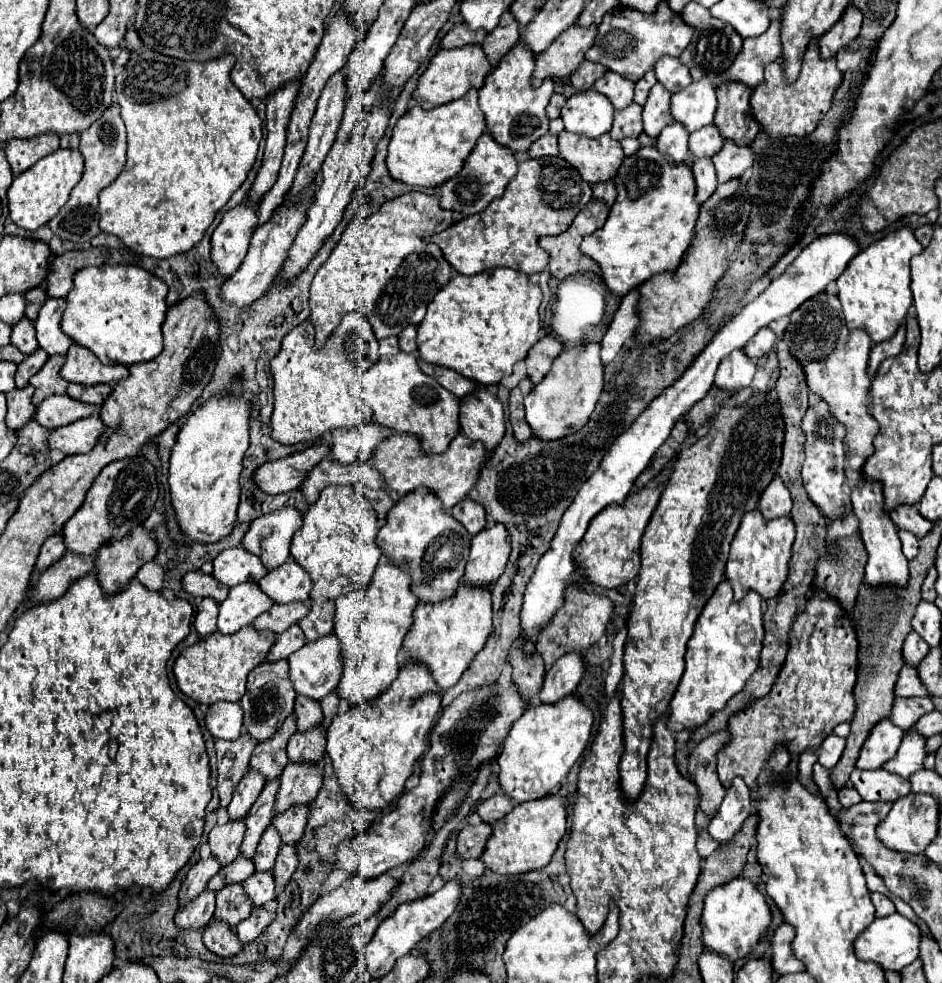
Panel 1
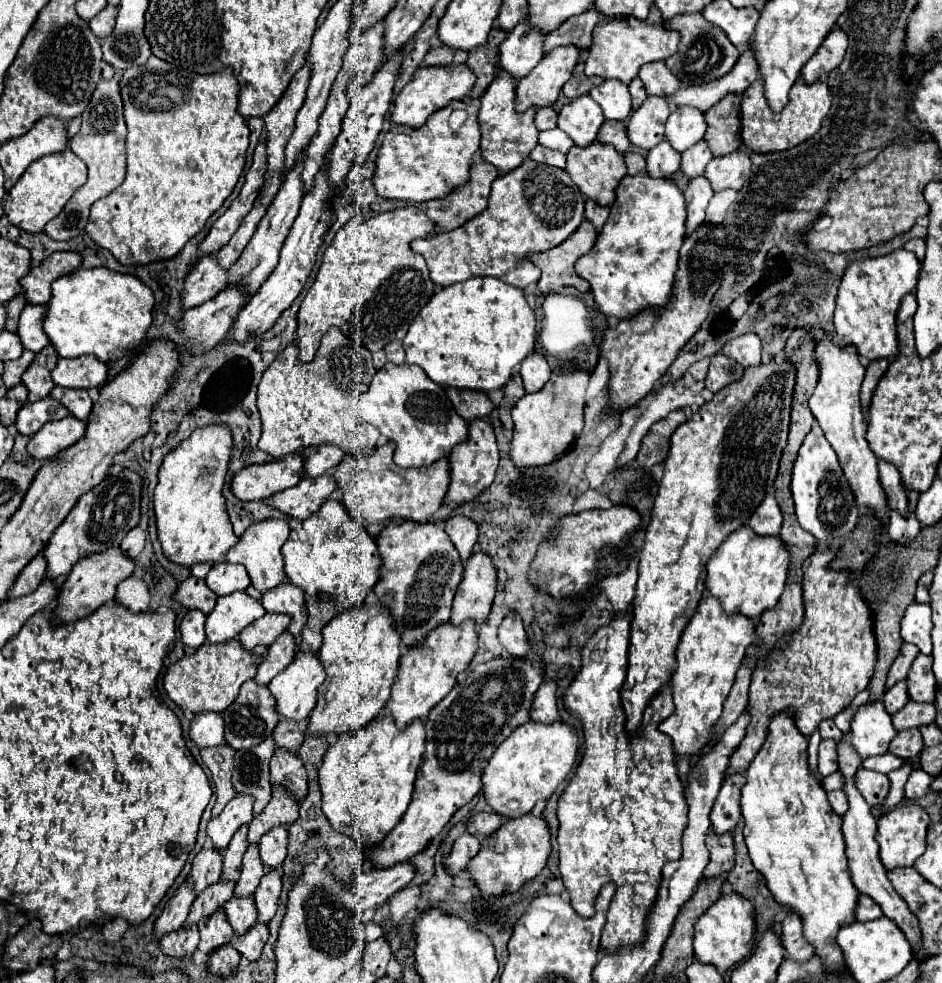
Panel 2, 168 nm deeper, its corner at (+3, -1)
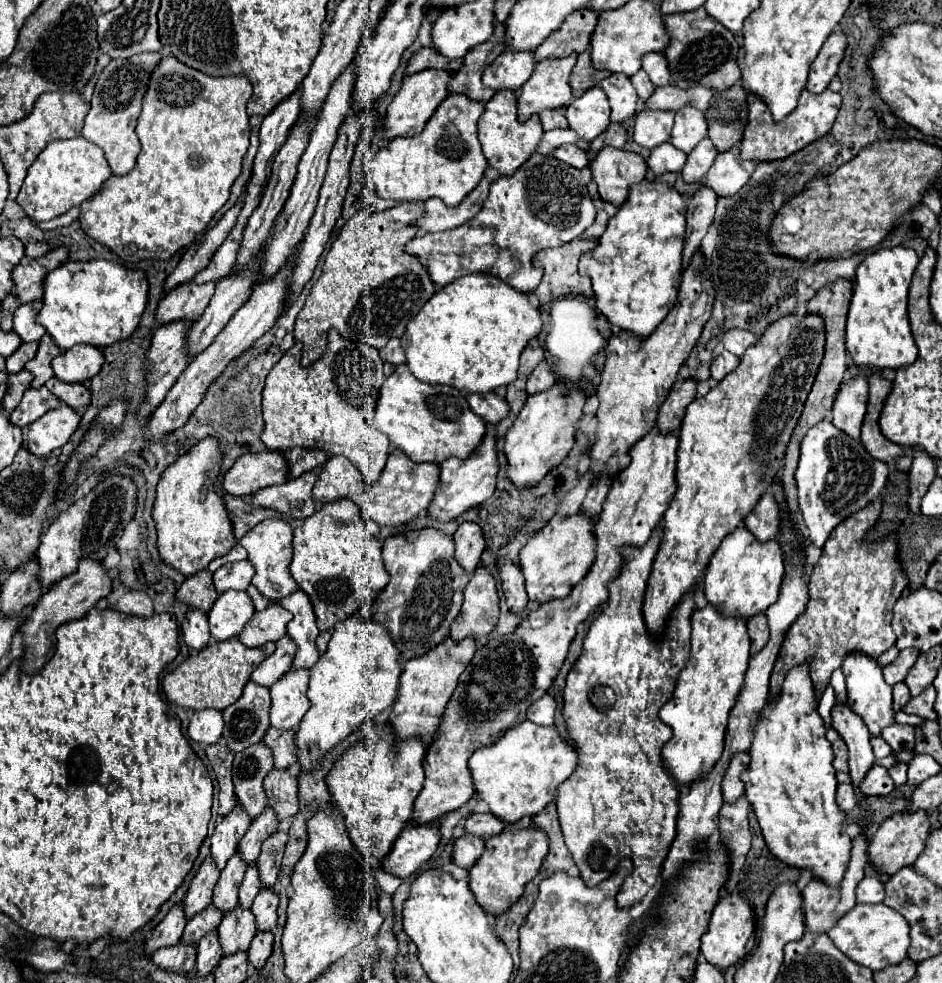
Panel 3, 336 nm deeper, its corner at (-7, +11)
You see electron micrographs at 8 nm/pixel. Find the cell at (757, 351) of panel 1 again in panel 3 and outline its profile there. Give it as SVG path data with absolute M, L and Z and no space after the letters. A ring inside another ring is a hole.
M734 328L734 330L728 330L724 336L722 336L722 344L728 352L736 354L736 356L742 356L746 352L748 346L756 344L758 342L758 336L754 336L752 332L748 330L740 330L740 328Z

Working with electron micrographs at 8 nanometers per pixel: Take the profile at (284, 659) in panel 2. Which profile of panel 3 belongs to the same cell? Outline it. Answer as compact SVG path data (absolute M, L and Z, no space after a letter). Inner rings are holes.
M280 638L276 642L276 650L274 654L270 654L254 672L252 672L252 682L270 688L278 678L282 678L290 664L292 664L292 656L296 652L294 642L290 642L290 638Z

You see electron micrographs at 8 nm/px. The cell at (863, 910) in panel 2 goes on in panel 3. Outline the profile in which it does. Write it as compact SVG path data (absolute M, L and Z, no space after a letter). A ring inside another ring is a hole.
M872 872L864 876L862 882L856 886L856 902L868 902L868 904L878 904L884 900L884 882L874 876Z

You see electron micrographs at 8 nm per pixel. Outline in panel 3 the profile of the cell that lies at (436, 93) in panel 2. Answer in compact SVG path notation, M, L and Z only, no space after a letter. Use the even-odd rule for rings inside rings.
M422 70L418 74L406 76L402 82L402 88L398 90L398 94L394 96L394 100L388 106L386 118L384 118L384 138L392 140L398 136L416 136L424 130L424 124L428 122L428 118L434 114L434 110L438 108L438 104L448 96L448 80L450 80L450 72L444 70Z

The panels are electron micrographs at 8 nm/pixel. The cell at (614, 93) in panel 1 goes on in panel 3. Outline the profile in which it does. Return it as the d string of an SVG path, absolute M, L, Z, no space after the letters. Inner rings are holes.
M610 74L600 82L604 92L608 94L610 108L612 108L612 122L624 122L634 116L638 106L636 90L626 74Z

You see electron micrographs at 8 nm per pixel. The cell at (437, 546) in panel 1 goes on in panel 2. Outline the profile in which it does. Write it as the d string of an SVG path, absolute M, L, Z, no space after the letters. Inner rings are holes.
M466 516L448 518L444 528L434 522L390 522L378 534L376 544L382 564L378 568L380 580L376 582L374 590L380 602L392 610L396 628L406 646L422 640L430 630L450 620L454 592L464 572L462 560L466 560L474 552L476 542L478 524L470 522Z

